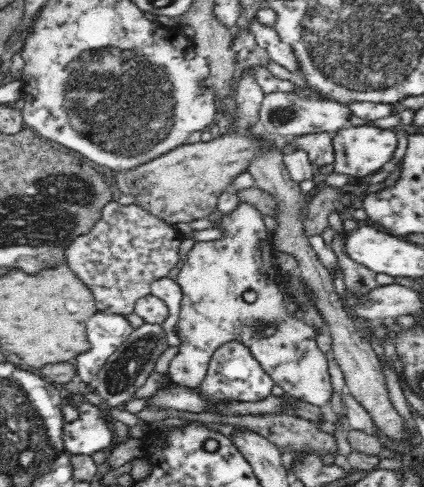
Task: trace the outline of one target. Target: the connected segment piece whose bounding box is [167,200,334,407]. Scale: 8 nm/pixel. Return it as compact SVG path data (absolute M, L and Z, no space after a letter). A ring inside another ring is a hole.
M240 200L238 206L234 210L222 215L218 228L224 232L224 237L212 241L198 241L198 243L196 243L192 250L190 250L187 254L188 258L186 258L185 263L177 267L178 274L175 281L181 288L180 314L177 322L177 335L179 336L180 344L178 345L179 352L169 363L169 371L167 376L170 378L170 382L190 388L200 386L202 380L204 380L207 374L207 368L209 362L211 361L212 354L214 354L216 350L218 350L218 348L220 348L220 346L224 343L238 341L240 343L244 343L244 345L252 351L252 355L254 355L256 360L260 362L260 365L264 367L264 371L272 377L274 384L282 387L285 395L292 396L294 399L306 401L319 407L326 406L326 404L330 402L330 398L332 398L332 392L334 392L332 389L332 382L330 381L330 373L328 373L327 354L322 352L322 350L318 347L318 344L316 343L317 333L314 328L310 327L308 323L302 321L300 317L294 317L294 315L288 311L288 307L286 307L286 299L284 299L284 295L282 295L281 290L281 286L283 285L282 272L275 264L272 264L271 260L275 251L272 244L273 239L270 231L264 225L262 214L251 204L241 202ZM246 290L254 290L254 292L256 292L257 297L254 302L248 303L244 301L242 294L244 294ZM268 326L275 326L276 332L272 334L272 336L262 337L262 335L256 331L256 328L268 328Z

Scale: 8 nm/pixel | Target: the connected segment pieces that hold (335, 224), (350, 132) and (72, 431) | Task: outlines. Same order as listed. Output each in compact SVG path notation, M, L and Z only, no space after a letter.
M335 210L328 216L328 226L337 232L329 246L337 256L337 266L343 272L343 281L347 292L351 292L355 296L366 296L377 286L376 273L367 272L362 264L354 261L346 253L344 238L348 232L343 229L342 219Z
M371 125L350 126L333 134L332 146L335 152L333 173L349 174L355 180L363 182L392 160L398 138L394 129L381 129Z
M82 402L77 407L79 417L64 425L62 440L65 445L65 452L68 455L87 455L91 456L95 452L108 451L112 444L112 429L108 426L108 421L104 417L104 413L99 407L90 404L90 402Z

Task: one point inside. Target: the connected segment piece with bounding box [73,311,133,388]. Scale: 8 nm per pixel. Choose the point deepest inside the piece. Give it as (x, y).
(106, 332)

